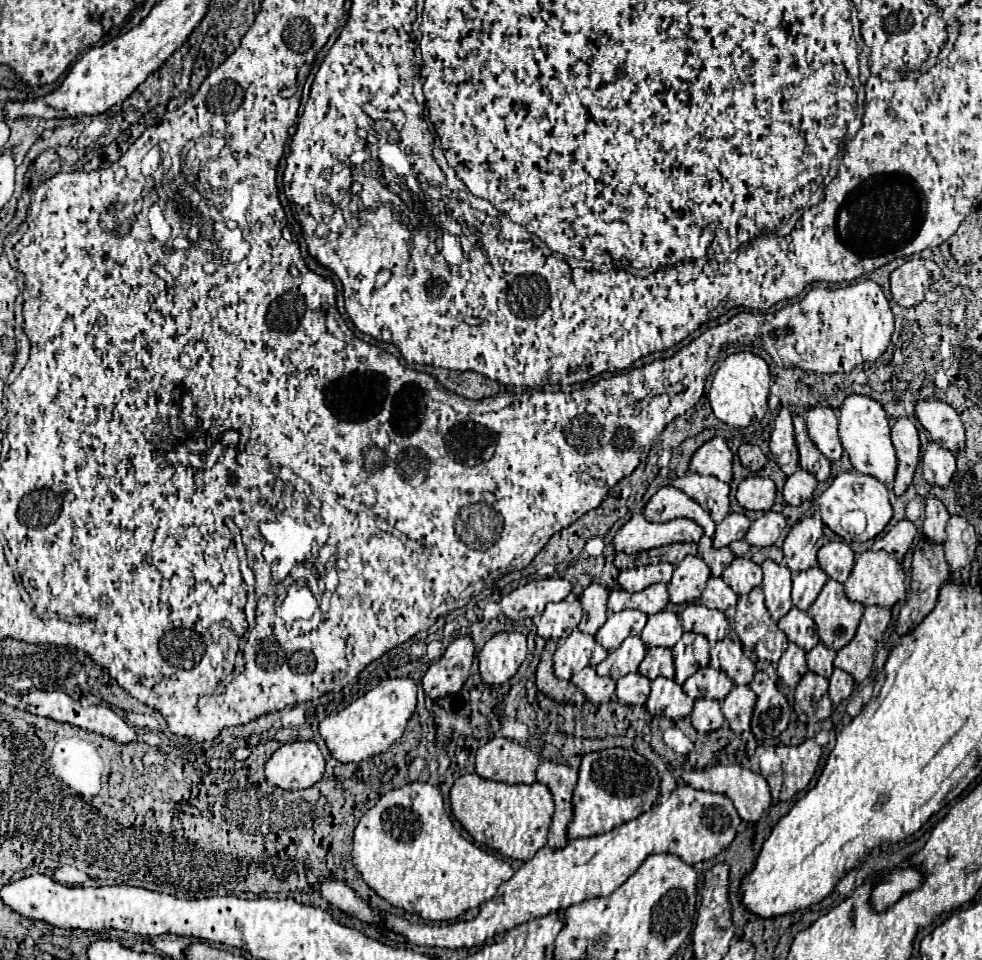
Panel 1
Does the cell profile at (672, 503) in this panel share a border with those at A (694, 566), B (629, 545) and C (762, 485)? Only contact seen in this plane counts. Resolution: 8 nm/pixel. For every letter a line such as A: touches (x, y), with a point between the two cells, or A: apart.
A: apart
B: touches (673, 519)
C: apart

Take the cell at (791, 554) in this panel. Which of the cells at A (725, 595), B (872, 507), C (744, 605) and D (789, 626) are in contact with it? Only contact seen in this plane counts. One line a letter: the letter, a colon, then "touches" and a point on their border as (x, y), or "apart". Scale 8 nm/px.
A: apart
B: touches (820, 518)
C: apart
D: apart

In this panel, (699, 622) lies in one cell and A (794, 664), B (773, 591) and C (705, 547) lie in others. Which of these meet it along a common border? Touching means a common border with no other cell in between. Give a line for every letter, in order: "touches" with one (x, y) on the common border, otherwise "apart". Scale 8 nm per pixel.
A: apart
B: apart
C: apart

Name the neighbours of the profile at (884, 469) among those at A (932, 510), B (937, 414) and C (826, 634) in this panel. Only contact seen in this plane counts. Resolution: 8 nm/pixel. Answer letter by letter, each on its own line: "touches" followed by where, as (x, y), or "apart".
A: apart
B: apart
C: apart

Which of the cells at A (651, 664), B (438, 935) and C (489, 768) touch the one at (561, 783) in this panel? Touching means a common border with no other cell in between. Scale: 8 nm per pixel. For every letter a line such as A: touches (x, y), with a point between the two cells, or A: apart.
A: apart
B: touches (558, 847)
C: touches (536, 770)

